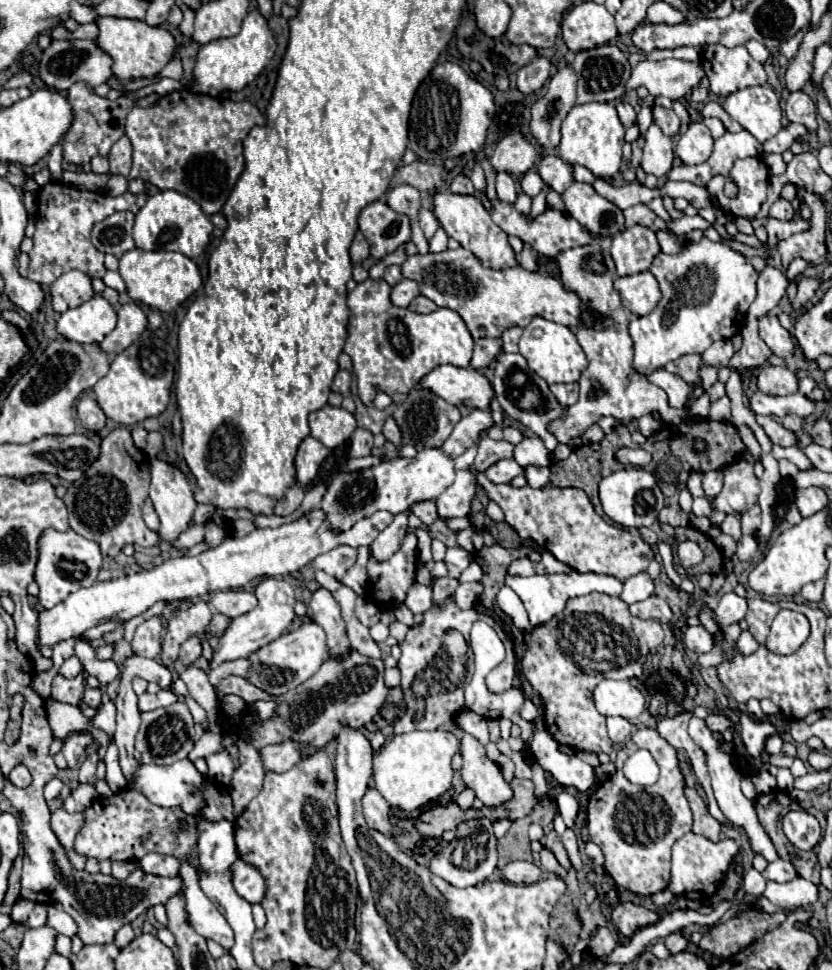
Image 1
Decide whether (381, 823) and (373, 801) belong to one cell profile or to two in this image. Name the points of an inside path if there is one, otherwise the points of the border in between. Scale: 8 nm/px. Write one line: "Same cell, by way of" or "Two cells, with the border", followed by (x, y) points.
Same cell, by way of (374, 812)

